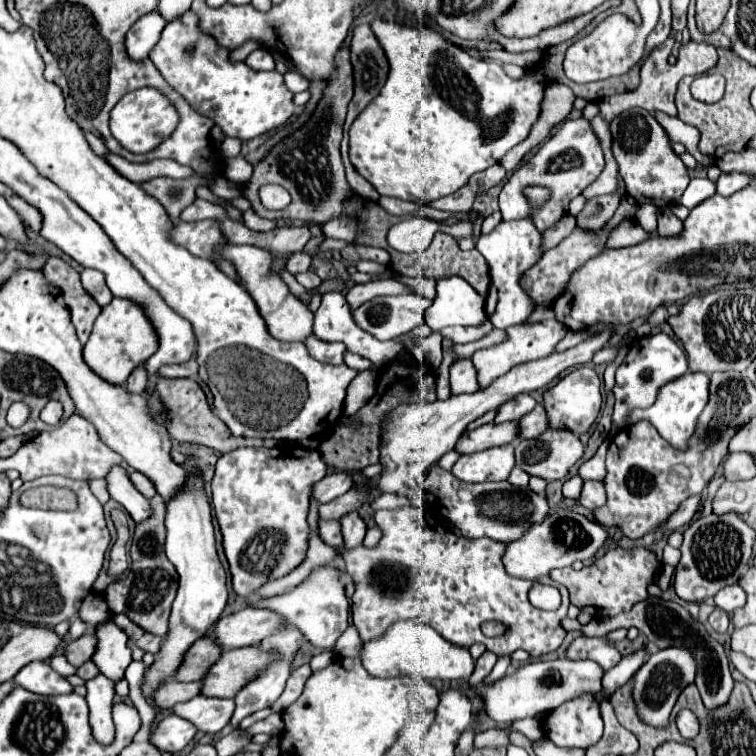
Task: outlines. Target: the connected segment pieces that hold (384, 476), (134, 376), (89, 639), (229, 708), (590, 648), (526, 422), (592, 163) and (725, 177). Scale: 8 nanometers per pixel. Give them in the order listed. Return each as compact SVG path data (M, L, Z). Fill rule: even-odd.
M607 325L603 331L599 333L591 333L583 343L579 343L577 347L563 351L563 353L551 353L545 359L537 359L537 361L529 361L523 365L513 367L507 375L499 377L491 387L471 393L471 395L457 395L457 397L449 397L445 401L433 401L433 403L411 403L411 405L401 405L399 409L395 409L383 425L385 431L385 443L383 443L383 435L381 435L381 455L379 455L379 463L383 467L375 491L377 493L395 493L401 497L409 497L417 487L417 479L421 475L425 475L429 471L429 467L433 463L439 461L439 457L447 451L451 451L457 443L457 439L461 437L461 433L467 429L467 425L481 417L483 413L487 413L493 407L499 407L501 403L513 399L517 393L531 393L535 389L545 387L547 383L553 381L553 377L557 377L561 371L569 369L569 367L577 367L577 365L585 365L591 361L591 357L603 349L609 339L613 337L615 329L611 325Z
M139 365L127 379L127 391L129 393L143 393L145 391L145 385L147 385L147 377L145 377L145 367Z
M83 635L71 643L65 645L65 659L73 665L73 667L81 667L85 661L89 661L93 655L93 647L97 645L95 635Z
M199 695L173 705L171 713L187 719L201 733L219 733L233 715L233 699L209 699Z
M605 637L599 639L575 639L567 649L567 659L593 659L603 669L611 669L621 661L621 653L607 643Z
M537 405L529 415L525 415L519 423L519 435L517 435L517 441L519 439L535 439L539 437L543 431L547 431L547 417L545 417L545 409L543 405Z
M587 119L563 121L563 125L551 137L545 139L545 143L539 147L539 151L525 165L521 165L505 183L505 187L499 195L499 209L503 213L503 219L511 221L511 219L529 217L539 231L547 229L549 225L557 223L559 217L563 217L567 213L569 201L573 197L581 195L583 189L599 177L603 165L605 165L605 161L603 161L601 145L599 145L595 133L591 133L589 121ZM529 185L547 187L551 191L549 201L543 203L541 207L533 207L529 203L529 199L523 195L523 189Z
M723 173L723 175L715 181L717 193L723 195L723 197L729 197L729 195L733 195L735 191L743 189L745 185L749 185L751 179L753 179L753 177L743 175L743 173Z

